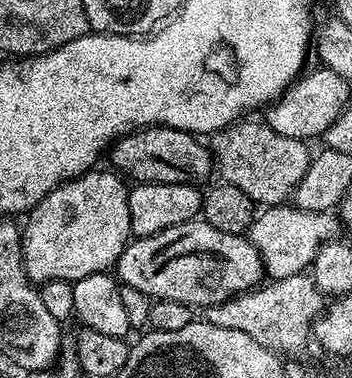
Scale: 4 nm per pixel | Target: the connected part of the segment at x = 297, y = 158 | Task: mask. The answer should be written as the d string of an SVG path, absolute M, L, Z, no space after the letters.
M236 121L222 131L214 132L209 139L213 167L222 182L236 186L247 193L255 205L278 207L292 198L312 156L307 155L308 144L301 139L281 137L266 122Z

